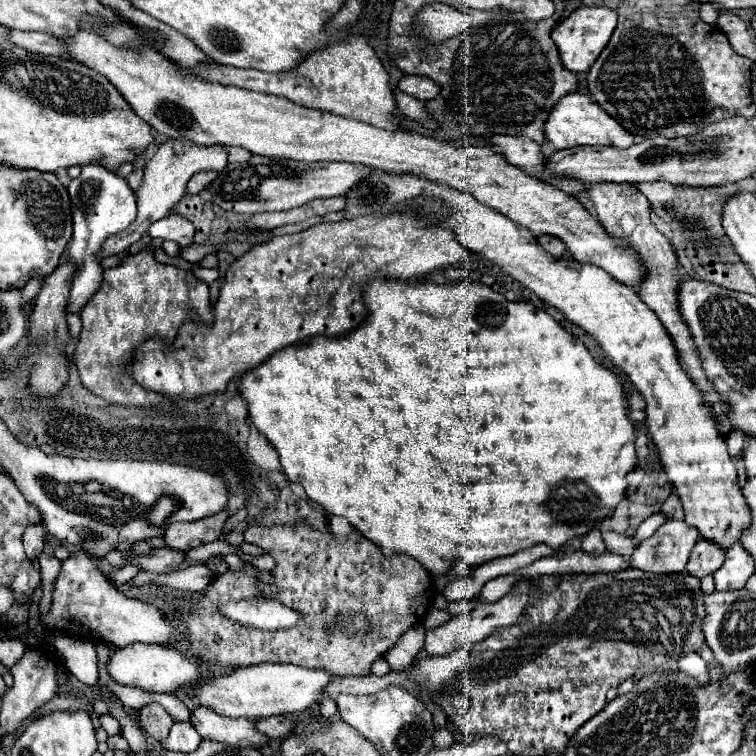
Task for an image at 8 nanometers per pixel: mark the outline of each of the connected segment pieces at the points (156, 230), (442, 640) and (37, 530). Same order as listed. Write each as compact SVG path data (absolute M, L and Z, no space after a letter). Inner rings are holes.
M169 214L169 218L157 220L149 226L151 238L161 238L161 240L175 240L179 242L181 248L189 246L195 236L195 228L189 220L185 220L179 214Z
M523 580L507 596L503 596L499 602L495 602L495 604L477 604L471 614L455 616L449 622L445 622L437 628L429 628L427 638L425 638L425 652L429 656L443 656L443 654L451 654L459 648L471 648L473 644L485 640L489 634L493 634L493 632L497 632L505 626L515 624L517 618L521 616L521 612L525 610L527 602L529 602L529 588L531 588L531 584L527 580Z
M31 524L25 528L23 544L25 544L25 554L29 560L35 560L43 552L43 538L45 538L43 524Z

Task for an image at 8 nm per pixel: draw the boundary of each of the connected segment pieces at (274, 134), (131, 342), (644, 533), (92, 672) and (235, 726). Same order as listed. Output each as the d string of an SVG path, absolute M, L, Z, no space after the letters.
M79 32L77 36L65 36L63 44L65 44L65 50L69 52L69 58L93 68L95 72L101 72L113 86L117 86L117 90L121 92L121 96L125 96L133 112L137 112L137 116L141 116L159 136L187 138L197 144L241 146L249 150L251 154L259 154L267 158L289 158L289 160L305 160L305 162L323 162L323 160L353 162L353 164L365 164L371 168L383 168L391 172L411 172L433 182L443 182L455 190L473 194L481 204L505 214L515 224L529 228L535 236L551 234L561 238L577 262L595 264L603 268L607 274L611 274L615 280L623 282L625 286L637 288L641 284L643 266L637 252L633 252L633 248L619 246L617 240L613 240L607 234L607 230L599 224L599 220L593 218L591 212L583 208L579 200L575 200L573 196L567 196L555 186L549 186L549 184L543 184L541 180L533 180L531 176L525 176L525 172L521 172L519 168L505 164L507 160L503 160L501 154L493 152L489 146L465 148L453 142L443 142L443 140L415 134L409 130L381 130L353 118L341 118L337 114L329 114L323 110L309 110L309 108L297 106L295 102L281 96L261 94L261 92L253 92L253 90L245 90L237 86L225 86L225 84L201 80L199 76L185 72L181 66L177 66L175 62L171 62L169 58L165 58L161 52L153 48L127 48L127 46L119 48L93 32Z
M149 250L127 254L119 266L103 272L101 288L81 308L79 316L83 320L83 330L75 348L75 366L81 384L95 396L113 404L133 404L141 408L159 406L165 398L137 386L125 374L123 366L131 360L133 350L155 334L173 342L191 310L207 324L213 322L209 288L205 282L195 278L191 270L157 262Z
M653 514L653 516L649 516L641 526L639 526L639 530L635 532L635 538L641 542L641 540L645 540L645 538L649 538L649 536L653 536L655 532L657 532L657 528L665 522L667 518L665 518L665 514Z
M57 636L47 640L57 656L61 658L61 664L71 672L77 680L91 686L97 680L97 654L95 646L89 640L77 640L69 636Z
M201 706L191 710L189 724L193 724L197 734L205 740L231 744L239 748L257 748L267 740L267 736L257 732L255 724L249 718L217 716L213 710Z

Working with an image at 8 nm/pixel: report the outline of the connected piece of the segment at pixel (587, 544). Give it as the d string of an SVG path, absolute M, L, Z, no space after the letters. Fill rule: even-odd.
M591 530L589 534L583 536L583 552L587 554L593 554L593 556L599 556L599 554L605 554L605 544L601 540L601 534L599 530Z

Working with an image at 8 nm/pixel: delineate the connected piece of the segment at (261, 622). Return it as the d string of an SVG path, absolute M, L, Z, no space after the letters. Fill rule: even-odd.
M249 598L239 602L227 602L221 606L221 612L229 616L233 622L263 630L289 628L295 626L301 618L295 610L271 598Z

